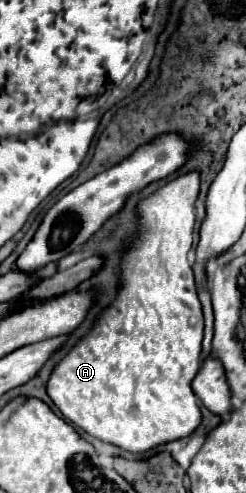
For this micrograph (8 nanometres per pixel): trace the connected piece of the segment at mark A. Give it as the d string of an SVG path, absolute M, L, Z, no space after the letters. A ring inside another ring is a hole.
M191 172L161 186L139 204L139 242L123 258L123 286L117 302L99 316L89 336L55 366L47 382L49 398L73 426L133 454L145 454L161 444L187 438L201 424L201 410L191 382L199 372L203 312L187 256L193 240L197 194L199 174Z

